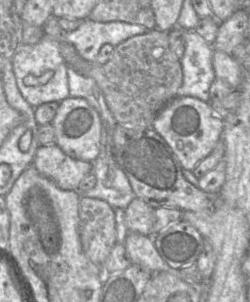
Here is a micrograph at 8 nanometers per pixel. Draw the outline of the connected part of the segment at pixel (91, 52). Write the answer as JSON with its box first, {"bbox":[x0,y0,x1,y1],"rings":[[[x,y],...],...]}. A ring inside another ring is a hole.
{"bbox":[65,19,150,62],"rings":[[[85,19],[76,30],[65,33],[65,40],[76,48],[83,59],[94,62],[103,45],[116,47],[125,40],[148,31],[150,29],[143,25],[124,21],[97,22]]]}

